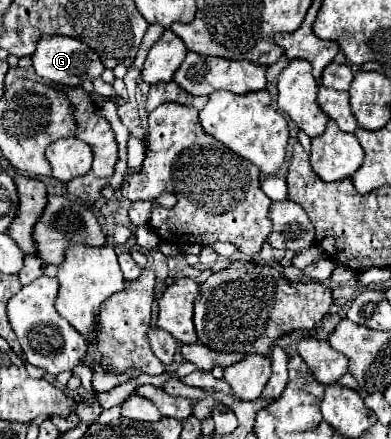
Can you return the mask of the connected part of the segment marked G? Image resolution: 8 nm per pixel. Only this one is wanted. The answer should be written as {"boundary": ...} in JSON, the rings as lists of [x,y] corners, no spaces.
{"boundary":[[[45,36],[37,42],[37,50],[31,56],[33,60],[33,68],[37,72],[37,76],[41,76],[47,82],[53,84],[63,84],[63,86],[79,86],[83,80],[93,80],[97,76],[101,76],[101,72],[105,70],[101,58],[97,52],[89,50],[89,46],[85,46],[81,40],[77,38],[69,38],[69,36]]]}

